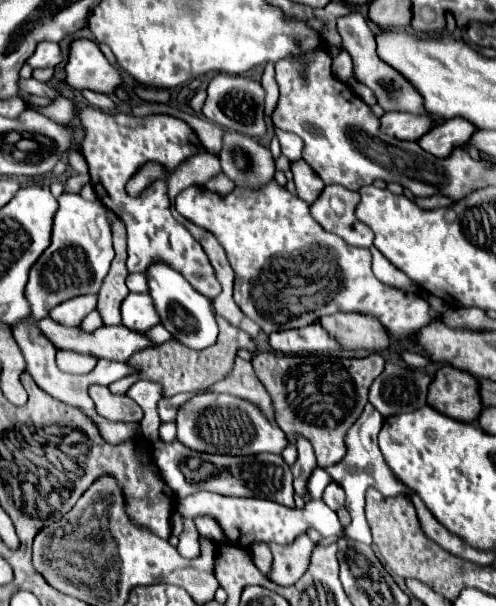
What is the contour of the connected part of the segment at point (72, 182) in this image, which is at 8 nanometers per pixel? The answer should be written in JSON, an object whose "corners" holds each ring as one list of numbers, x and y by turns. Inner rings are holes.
{"corners":[[88,174,74,175,74,176,71,176,67,180,67,182,65,184,65,190,67,190,67,192,79,192,79,190,81,190,81,188,83,188,83,186,89,182,90,182,90,177]]}

